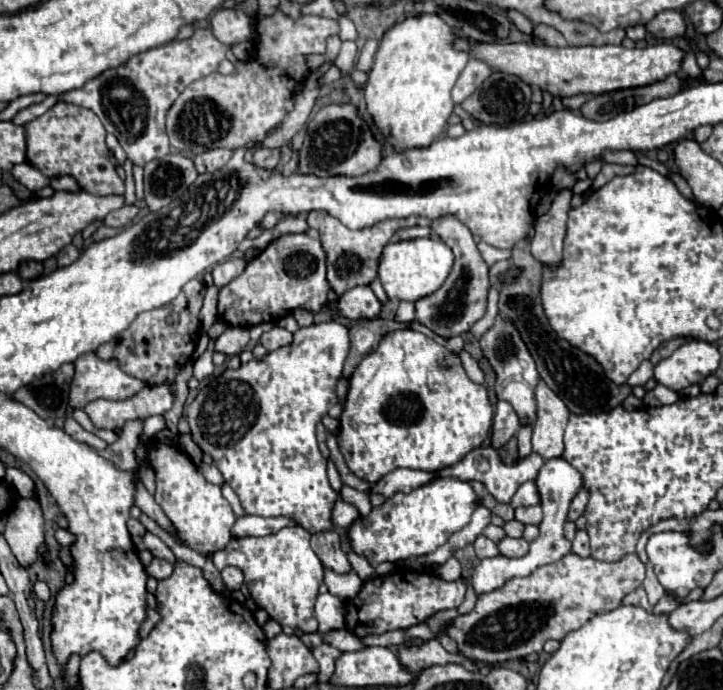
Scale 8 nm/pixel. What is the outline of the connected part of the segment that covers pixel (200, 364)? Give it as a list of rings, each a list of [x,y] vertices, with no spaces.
[[[210,343],[208,349],[204,351],[204,355],[196,359],[196,363],[194,363],[194,377],[196,377],[196,379],[206,379],[208,375],[212,375],[212,371],[214,371],[212,353],[214,353],[214,345]]]

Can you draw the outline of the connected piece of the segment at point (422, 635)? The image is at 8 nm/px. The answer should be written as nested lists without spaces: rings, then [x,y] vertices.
[[[418,623],[418,625],[414,625],[414,627],[408,627],[406,629],[406,637],[408,639],[414,639],[414,637],[418,637],[418,639],[432,639],[434,637],[434,633],[430,631],[430,627],[426,625],[426,623]]]

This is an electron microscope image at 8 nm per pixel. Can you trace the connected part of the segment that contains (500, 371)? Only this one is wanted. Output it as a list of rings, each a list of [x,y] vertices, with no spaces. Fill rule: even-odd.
[[[502,313],[496,315],[494,325],[480,337],[480,347],[484,357],[488,359],[490,367],[496,373],[496,395],[500,401],[508,401],[512,405],[512,409],[516,411],[520,425],[532,425],[536,421],[536,399],[534,399],[534,389],[540,381],[540,375],[536,371],[534,359],[526,347],[526,343],[522,341],[518,329],[514,327],[514,323],[510,323]]]

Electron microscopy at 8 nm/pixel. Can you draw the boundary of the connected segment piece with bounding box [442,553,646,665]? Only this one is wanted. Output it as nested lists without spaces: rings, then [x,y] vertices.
[[[570,553],[570,555],[564,555],[562,559],[558,559],[558,563],[548,563],[546,567],[538,567],[538,571],[530,573],[528,577],[508,579],[498,591],[478,595],[476,607],[470,613],[458,615],[454,621],[450,621],[450,625],[442,633],[446,633],[448,637],[452,637],[456,641],[460,655],[470,657],[476,663],[484,663],[484,665],[504,663],[510,659],[526,657],[530,653],[540,653],[548,639],[562,641],[566,637],[566,633],[580,629],[592,617],[620,607],[622,599],[642,585],[644,571],[646,571],[644,563],[634,553],[626,555],[624,559],[620,559],[616,563],[604,563],[604,561],[596,561],[592,557],[584,559],[584,557]]]

